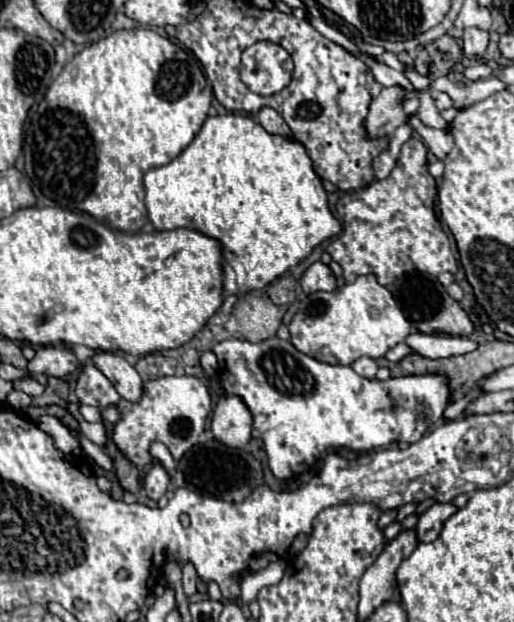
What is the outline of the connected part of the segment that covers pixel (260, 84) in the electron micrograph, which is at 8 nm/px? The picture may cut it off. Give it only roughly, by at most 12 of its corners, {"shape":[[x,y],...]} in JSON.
{"shape":[[274,42],[242,54],[242,82],[272,96],[292,80],[294,62]]}

